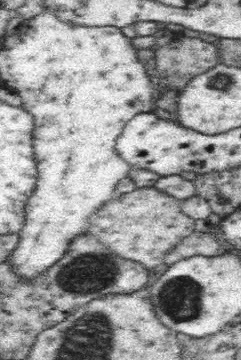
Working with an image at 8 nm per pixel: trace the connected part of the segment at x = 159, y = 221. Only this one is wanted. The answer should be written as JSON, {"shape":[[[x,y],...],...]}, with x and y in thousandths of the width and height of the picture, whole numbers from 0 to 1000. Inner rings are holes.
{"shape":[[[639,519],[568,522],[548,536],[448,558],[378,600],[369,647],[473,711],[589,731],[606,747],[672,736],[680,708],[805,642],[797,608],[772,608],[751,558]]]}

